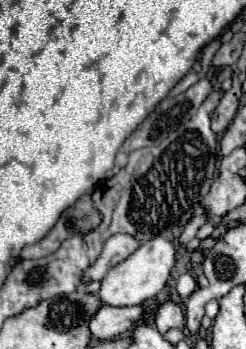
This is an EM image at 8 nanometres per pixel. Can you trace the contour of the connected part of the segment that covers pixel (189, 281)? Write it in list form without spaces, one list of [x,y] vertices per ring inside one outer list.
[[[184,273],[179,277],[176,285],[176,291],[182,298],[189,297],[196,288],[196,279],[189,273]]]

